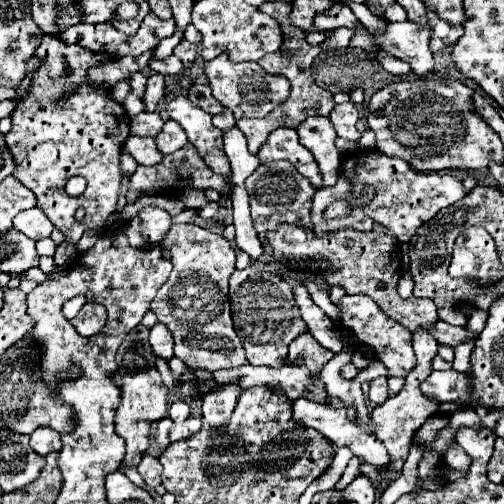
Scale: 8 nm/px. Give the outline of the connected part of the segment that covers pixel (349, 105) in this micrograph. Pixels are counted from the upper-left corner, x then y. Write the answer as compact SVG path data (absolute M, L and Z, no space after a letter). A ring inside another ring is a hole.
M345 102L345 104L335 104L335 108L331 110L331 122L337 130L337 136L359 142L361 132L355 128L355 122L359 120L359 112L355 108L353 102Z

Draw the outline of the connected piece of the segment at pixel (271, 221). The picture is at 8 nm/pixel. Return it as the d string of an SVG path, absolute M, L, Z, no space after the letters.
M287 160L271 162L271 164L261 164L247 180L245 188L249 192L249 202L251 202L251 218L255 222L255 230L259 234L271 232L279 228L279 224L295 224L307 230L313 230L311 224L311 200L317 188L309 184L305 176L299 176L295 172L293 164L287 164Z

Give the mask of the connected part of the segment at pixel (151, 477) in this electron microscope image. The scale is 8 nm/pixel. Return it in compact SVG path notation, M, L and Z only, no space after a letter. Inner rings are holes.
M143 456L143 460L141 460L141 464L137 466L137 470L139 470L139 474L143 476L143 480L145 480L145 484L147 486L159 486L161 484L161 464L159 464L159 460L157 458L153 458L153 456Z

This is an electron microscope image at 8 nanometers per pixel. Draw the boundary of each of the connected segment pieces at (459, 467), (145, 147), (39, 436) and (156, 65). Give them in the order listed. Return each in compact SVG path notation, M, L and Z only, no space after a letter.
M451 444L451 448L447 448L443 464L447 464L447 468L455 468L457 472L467 472L471 466L471 456L467 456L467 452L459 444Z
M129 136L127 152L137 160L137 164L143 164L143 166L155 166L163 158L155 146L155 138Z
M37 428L33 434L31 434L31 448L39 454L39 456L47 456L49 452L59 452L61 448L61 434L55 432L53 428Z
M169 56L169 58L163 58L163 60L149 60L149 68L153 72L161 72L161 74L167 74L167 76L179 76L183 72L183 64L177 56Z

